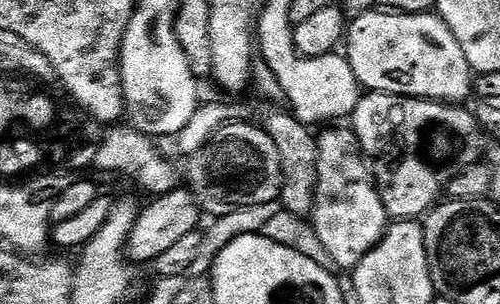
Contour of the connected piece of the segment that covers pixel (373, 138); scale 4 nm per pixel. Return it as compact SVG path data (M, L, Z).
M369 92L358 97L357 107L351 115L351 128L357 133L361 150L371 163L385 211L393 220L417 220L428 214L438 205L453 177L461 173L466 166L478 165L483 158L482 128L472 109L461 104L430 102L428 98L402 98L400 94Z

